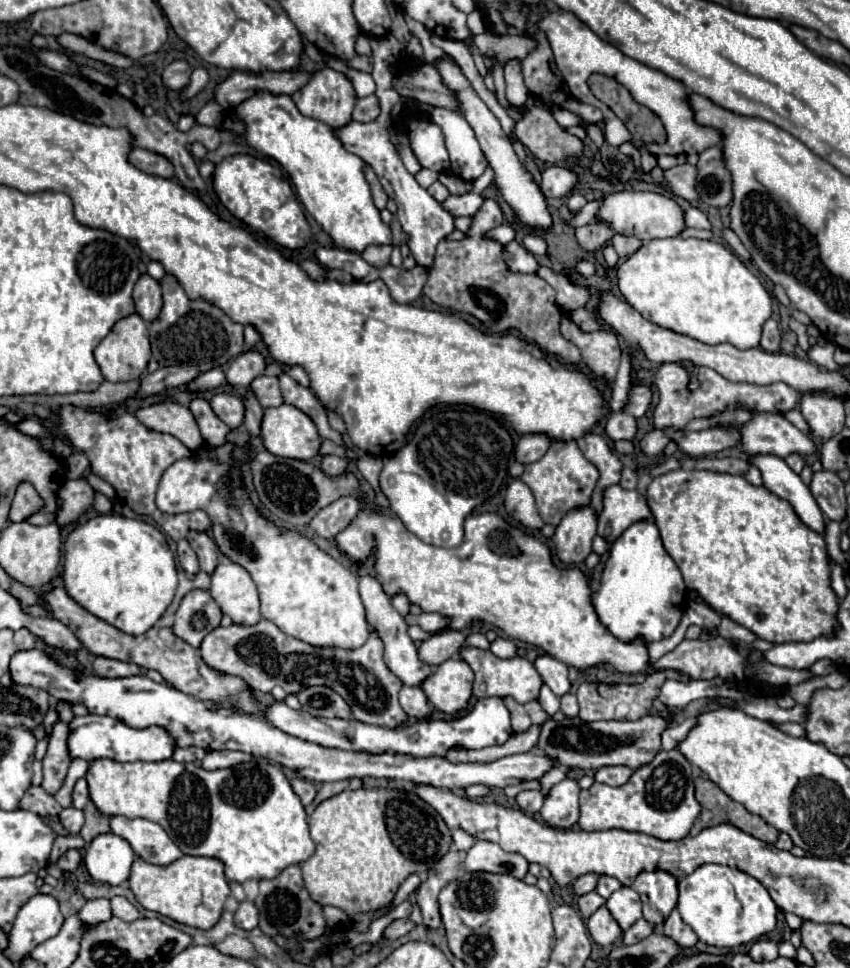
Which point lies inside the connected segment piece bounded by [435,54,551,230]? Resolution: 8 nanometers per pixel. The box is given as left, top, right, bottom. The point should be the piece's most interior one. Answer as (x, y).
(516, 185)

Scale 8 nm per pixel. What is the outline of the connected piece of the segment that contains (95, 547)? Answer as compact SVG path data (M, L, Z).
M119 514L79 524L65 542L67 594L97 618L131 636L145 634L167 610L177 590L177 570L165 536L149 522Z

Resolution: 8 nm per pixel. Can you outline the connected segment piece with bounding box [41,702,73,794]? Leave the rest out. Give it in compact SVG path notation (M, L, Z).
M65 702L57 704L57 714L59 714L59 722L53 728L51 740L49 740L49 748L47 754L43 758L43 790L47 790L49 794L55 794L67 774L67 768L71 764L69 760L69 752L67 752L67 734L69 734L69 720L73 718L71 706Z

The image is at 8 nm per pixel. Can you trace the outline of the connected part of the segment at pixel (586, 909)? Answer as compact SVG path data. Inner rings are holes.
M589 892L589 894L583 894L579 898L579 910L583 914L583 918L587 920L595 910L599 910L601 906L605 904L605 898L601 898L597 892Z

